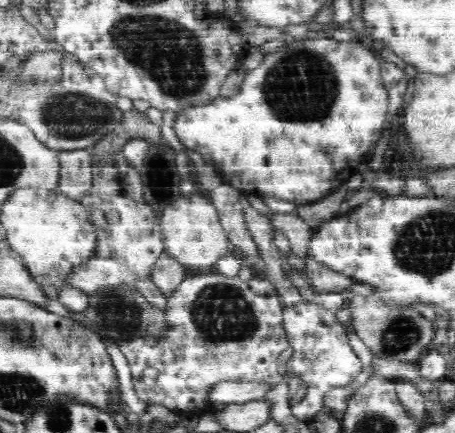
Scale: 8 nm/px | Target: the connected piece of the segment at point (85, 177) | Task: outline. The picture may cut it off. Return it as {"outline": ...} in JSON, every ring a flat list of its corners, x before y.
{"outline":[[91,150,58,151,60,175,56,190,72,199,79,199,91,188,93,180,93,154]]}

